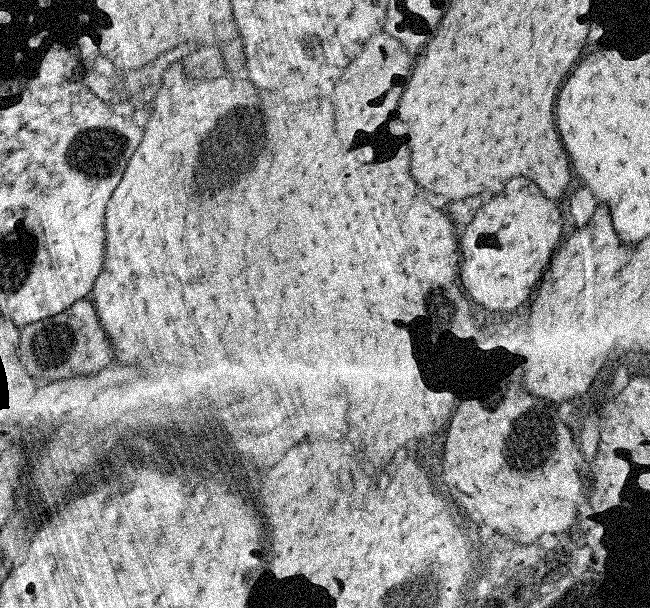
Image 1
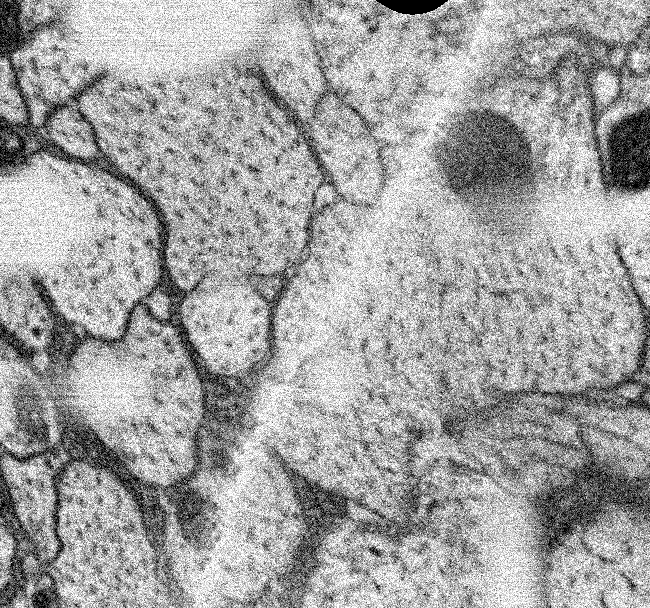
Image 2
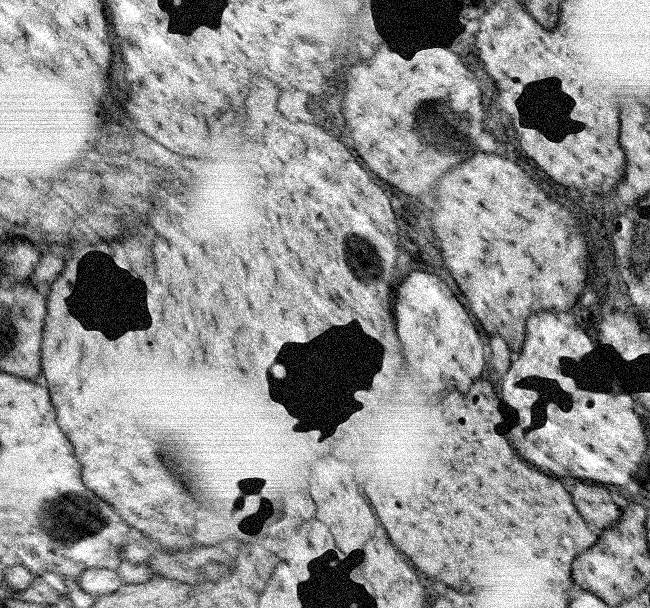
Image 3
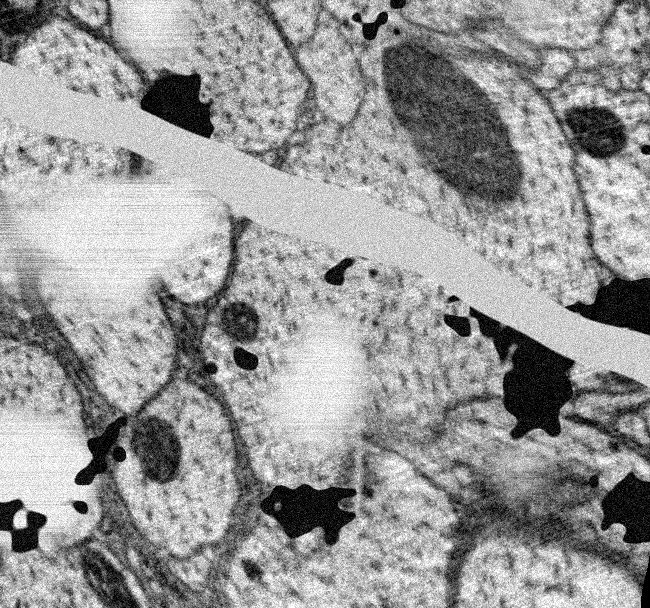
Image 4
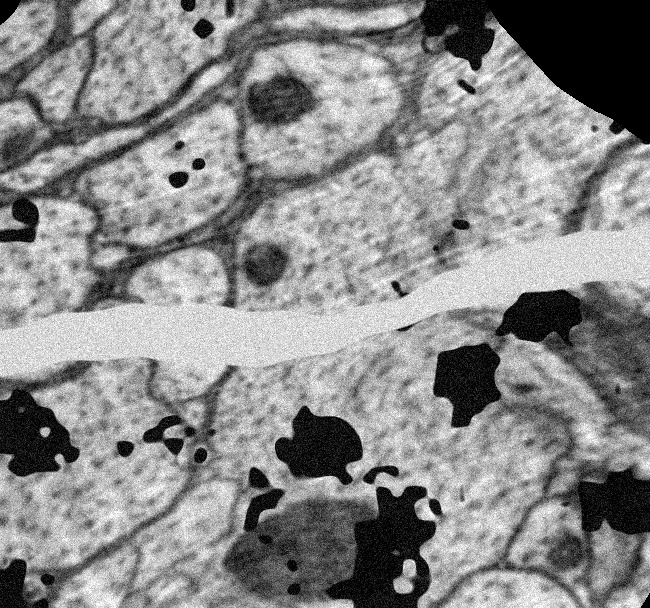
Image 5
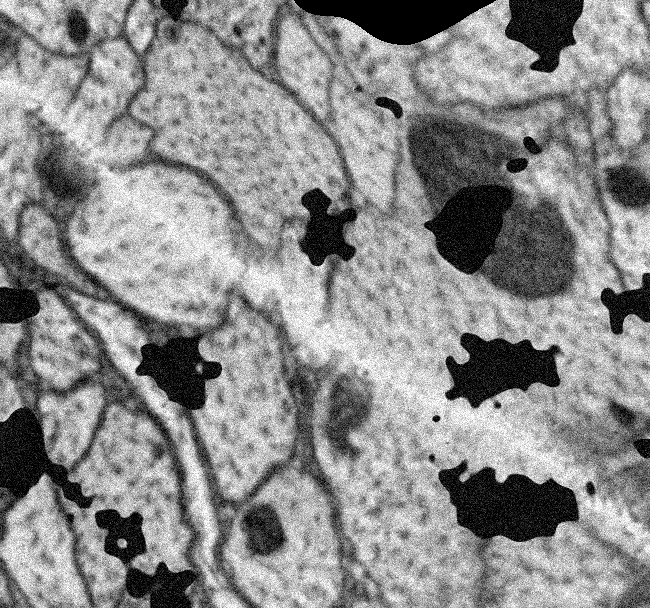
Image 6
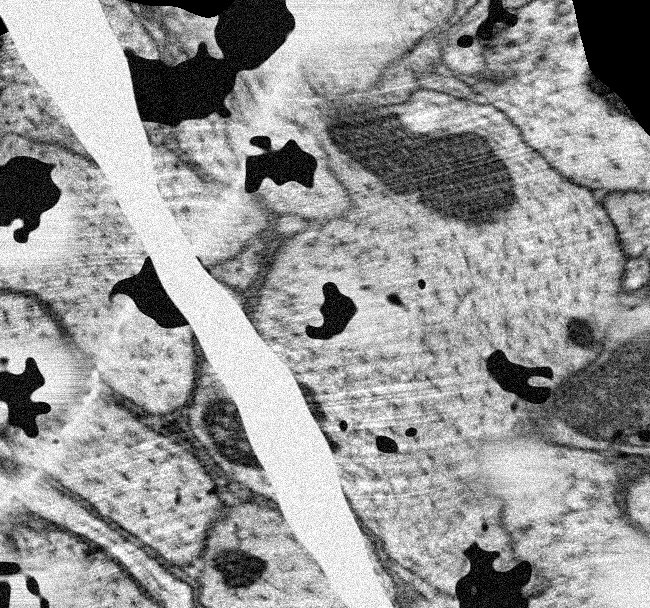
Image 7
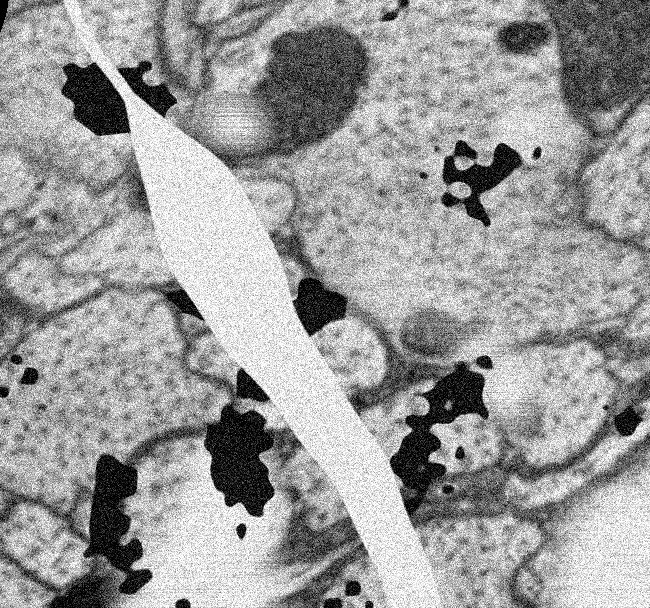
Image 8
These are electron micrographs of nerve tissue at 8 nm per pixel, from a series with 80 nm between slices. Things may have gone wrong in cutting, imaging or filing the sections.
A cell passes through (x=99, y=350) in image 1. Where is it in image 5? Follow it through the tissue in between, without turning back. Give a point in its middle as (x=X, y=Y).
(x=553, y=538)

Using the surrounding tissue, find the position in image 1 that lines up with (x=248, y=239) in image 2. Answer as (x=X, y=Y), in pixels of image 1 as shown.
(x=474, y=153)

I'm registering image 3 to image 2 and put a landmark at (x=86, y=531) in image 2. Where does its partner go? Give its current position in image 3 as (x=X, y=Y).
(x=589, y=112)

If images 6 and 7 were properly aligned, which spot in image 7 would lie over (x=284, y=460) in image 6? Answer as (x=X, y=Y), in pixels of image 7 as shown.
(x=202, y=500)

